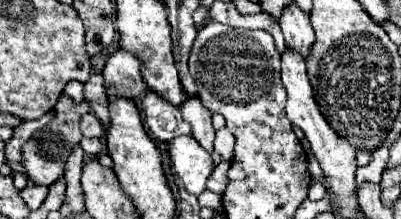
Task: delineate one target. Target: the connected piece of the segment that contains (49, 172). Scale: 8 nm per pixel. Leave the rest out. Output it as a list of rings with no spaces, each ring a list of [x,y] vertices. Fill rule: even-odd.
[[[62,93],[60,101],[56,103],[56,117],[40,131],[36,131],[32,135],[32,139],[24,145],[22,149],[22,165],[24,165],[24,173],[34,179],[36,185],[52,185],[54,181],[58,181],[64,175],[64,167],[66,167],[66,159],[72,151],[74,145],[80,143],[82,139],[82,131],[80,131],[80,117],[84,113],[90,111],[90,105],[86,101],[82,103],[74,103],[66,93]]]

